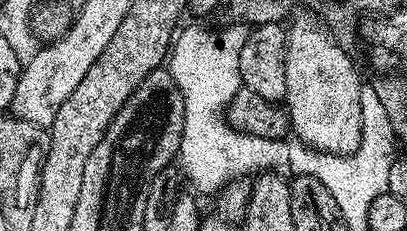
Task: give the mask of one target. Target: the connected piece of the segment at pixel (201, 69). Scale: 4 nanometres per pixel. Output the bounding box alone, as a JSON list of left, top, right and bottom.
[167,26,292,196]

